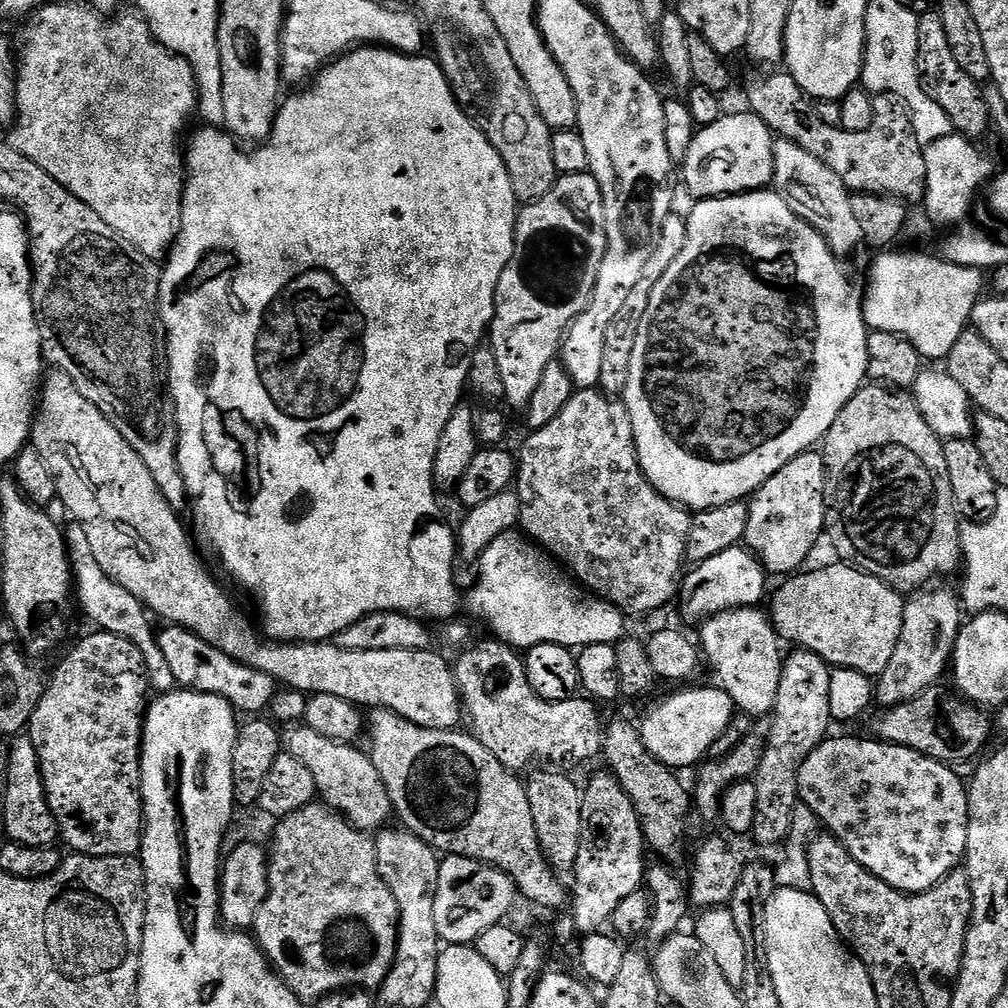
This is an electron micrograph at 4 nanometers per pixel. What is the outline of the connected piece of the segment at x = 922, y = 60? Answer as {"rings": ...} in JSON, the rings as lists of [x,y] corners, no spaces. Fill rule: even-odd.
{"rings":[[[929,10],[920,16],[918,22],[918,82],[922,90],[926,90],[926,98],[938,102],[942,110],[946,110],[946,118],[950,118],[953,129],[959,135],[977,138],[989,131],[988,110],[983,101],[981,85],[958,66],[956,59],[950,54],[949,43],[946,42],[942,28],[942,18],[936,10]]]}

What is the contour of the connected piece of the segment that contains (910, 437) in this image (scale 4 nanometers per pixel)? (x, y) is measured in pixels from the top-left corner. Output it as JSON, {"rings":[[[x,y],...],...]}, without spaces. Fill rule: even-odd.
{"rings":[[[862,386],[846,402],[842,414],[834,418],[834,426],[824,435],[822,441],[822,455],[824,457],[824,531],[826,540],[832,543],[832,548],[837,552],[839,559],[845,564],[851,564],[854,568],[860,568],[868,572],[874,578],[886,582],[895,592],[912,594],[921,587],[922,582],[932,582],[937,578],[944,578],[947,572],[952,572],[961,567],[962,553],[960,551],[960,526],[961,517],[956,511],[954,494],[950,490],[950,474],[946,470],[946,458],[944,446],[940,437],[926,426],[926,420],[913,402],[911,395],[904,390],[893,390],[887,386]]]}

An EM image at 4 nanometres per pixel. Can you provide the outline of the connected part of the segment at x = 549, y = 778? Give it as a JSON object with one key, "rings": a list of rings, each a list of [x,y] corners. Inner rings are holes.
{"rings":[[[548,770],[552,772],[536,772],[533,771],[532,777],[526,780],[528,790],[528,801],[530,802],[530,814],[534,816],[534,830],[538,836],[540,849],[544,852],[544,858],[552,866],[552,871],[557,874],[571,873],[576,866],[578,858],[578,842],[582,834],[582,814],[580,813],[580,797],[581,789],[576,788],[576,784],[572,780],[567,780],[564,776],[559,776],[559,771]]]}

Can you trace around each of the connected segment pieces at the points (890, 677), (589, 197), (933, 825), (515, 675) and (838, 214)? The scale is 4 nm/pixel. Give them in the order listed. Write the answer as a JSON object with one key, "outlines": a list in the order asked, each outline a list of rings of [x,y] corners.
{"outlines":[[[[932,582],[921,587],[905,603],[898,646],[894,646],[890,666],[886,666],[874,684],[877,705],[892,708],[896,704],[903,704],[905,700],[933,687],[936,679],[949,671],[952,652],[956,649],[956,639],[962,627],[962,600],[957,589],[955,592],[944,583],[948,582]]],[[[591,172],[561,175],[542,198],[525,204],[516,217],[516,245],[512,261],[502,270],[496,287],[496,312],[490,325],[490,350],[494,354],[509,405],[523,409],[534,398],[546,366],[557,359],[564,333],[586,310],[596,289],[596,275],[608,249],[604,233],[604,203],[598,182]]],[[[840,736],[837,740],[829,738],[817,746],[802,762],[800,772],[796,775],[796,791],[799,799],[815,814],[817,821],[823,827],[824,824],[828,827],[825,829],[835,836],[836,841],[852,855],[854,862],[858,862],[866,870],[870,870],[870,874],[874,874],[879,880],[886,882],[886,886],[909,894],[925,892],[961,867],[968,837],[968,790],[965,781],[958,775],[955,767],[945,764],[943,760],[923,756],[906,746],[885,744],[875,738],[867,739],[859,740],[856,736]]],[[[500,642],[491,643],[473,652],[462,653],[460,661],[454,664],[456,689],[460,692],[462,712],[471,735],[482,742],[482,746],[486,746],[486,750],[490,750],[490,754],[494,754],[494,758],[498,758],[498,762],[502,762],[502,766],[513,774],[519,773],[519,768],[531,769],[535,760],[549,760],[552,763],[549,765],[560,766],[556,764],[584,764],[595,756],[597,759],[604,747],[606,727],[605,721],[600,721],[600,712],[596,709],[599,707],[588,698],[573,698],[562,702],[540,700],[526,678],[523,659],[511,647]]],[[[777,139],[772,145],[774,156],[774,174],[772,175],[771,187],[790,206],[790,210],[798,218],[802,218],[832,247],[833,252],[843,254],[852,252],[863,241],[862,229],[858,227],[858,221],[854,219],[854,206],[852,205],[853,193],[848,187],[826,166],[802,150],[800,146],[794,146],[794,142]]]]}

